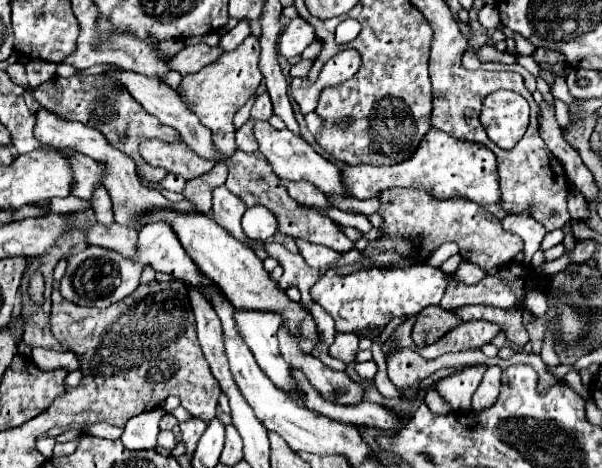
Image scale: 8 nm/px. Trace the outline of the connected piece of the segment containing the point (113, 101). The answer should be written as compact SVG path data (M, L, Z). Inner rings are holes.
M105 74L99 76L69 76L69 78L53 78L47 84L41 84L39 88L31 90L31 94L35 96L35 100L49 112L57 114L61 120L77 120L83 122L91 128L97 128L99 132L103 132L109 140L109 144L113 144L115 148L119 148L121 152L127 152L127 156L131 156L139 168L139 174L151 182L159 182L159 176L167 176L167 172L159 170L159 168L151 168L147 162L143 162L143 158L139 156L139 144L145 138L159 138L163 142L171 142L171 140L179 140L179 134L171 128L161 124L155 116L147 114L141 104L127 92L127 88L123 88L121 84L115 84L115 80L111 80Z

